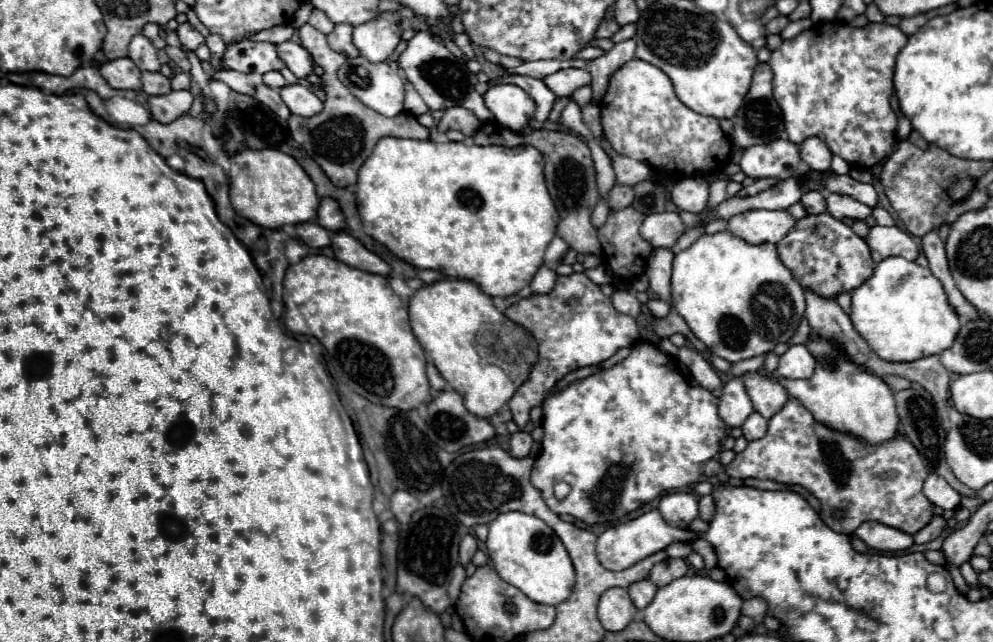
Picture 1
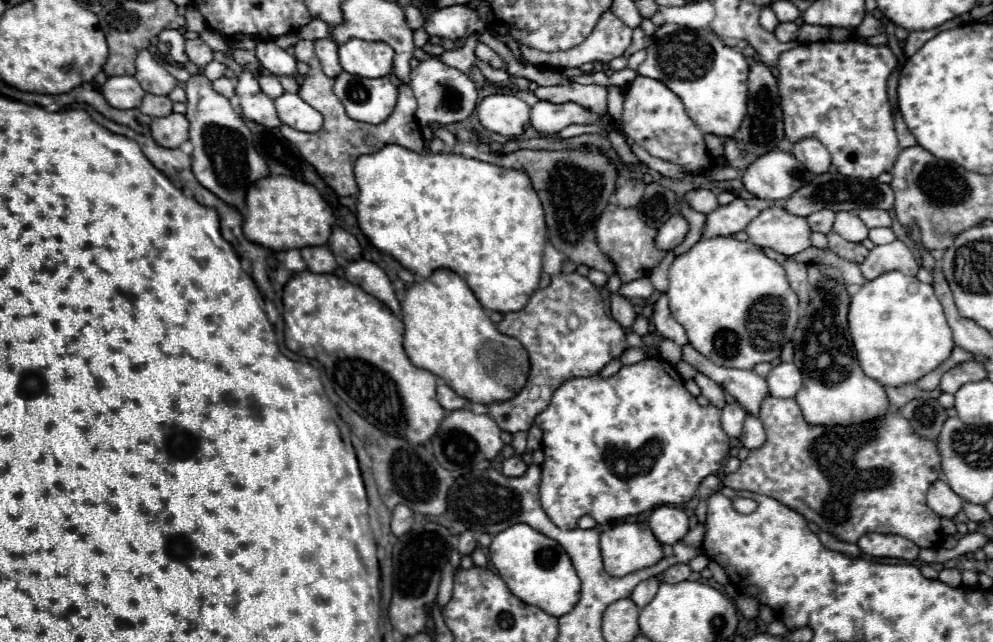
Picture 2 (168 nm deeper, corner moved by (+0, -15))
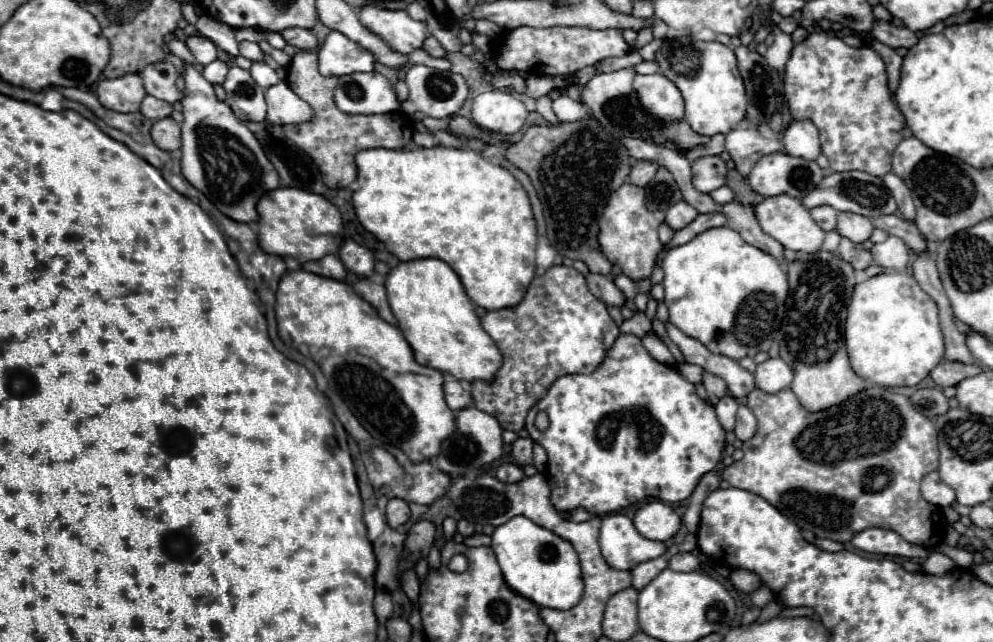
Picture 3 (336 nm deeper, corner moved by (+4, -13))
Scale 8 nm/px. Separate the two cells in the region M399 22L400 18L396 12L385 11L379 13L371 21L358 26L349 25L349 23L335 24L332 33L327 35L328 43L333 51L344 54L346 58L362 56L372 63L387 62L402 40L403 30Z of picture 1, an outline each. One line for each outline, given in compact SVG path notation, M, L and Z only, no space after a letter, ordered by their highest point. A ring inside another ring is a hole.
M396 12L379 13L371 21L354 26L353 45L372 63L387 62L395 53L403 30L400 28L400 18Z
M349 23L335 24L332 33L327 35L331 49L344 54L346 58L361 56L356 45L353 45L353 30L354 26Z

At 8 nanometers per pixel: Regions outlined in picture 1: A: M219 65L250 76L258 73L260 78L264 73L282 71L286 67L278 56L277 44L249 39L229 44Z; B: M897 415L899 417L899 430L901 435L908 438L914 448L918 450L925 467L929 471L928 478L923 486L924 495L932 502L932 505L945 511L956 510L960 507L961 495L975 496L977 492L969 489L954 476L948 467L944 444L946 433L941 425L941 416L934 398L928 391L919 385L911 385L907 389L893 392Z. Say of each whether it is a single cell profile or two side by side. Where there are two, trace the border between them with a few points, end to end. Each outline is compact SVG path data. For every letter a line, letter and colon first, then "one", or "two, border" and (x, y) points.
A: one
B: two, border (929, 474), (932, 472), (939, 474), (961, 494)

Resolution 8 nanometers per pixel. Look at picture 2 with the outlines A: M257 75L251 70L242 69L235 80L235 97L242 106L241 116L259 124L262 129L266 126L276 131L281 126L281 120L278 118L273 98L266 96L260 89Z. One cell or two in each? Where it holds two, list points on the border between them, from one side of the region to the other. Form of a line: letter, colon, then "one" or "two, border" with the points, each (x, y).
A: one

